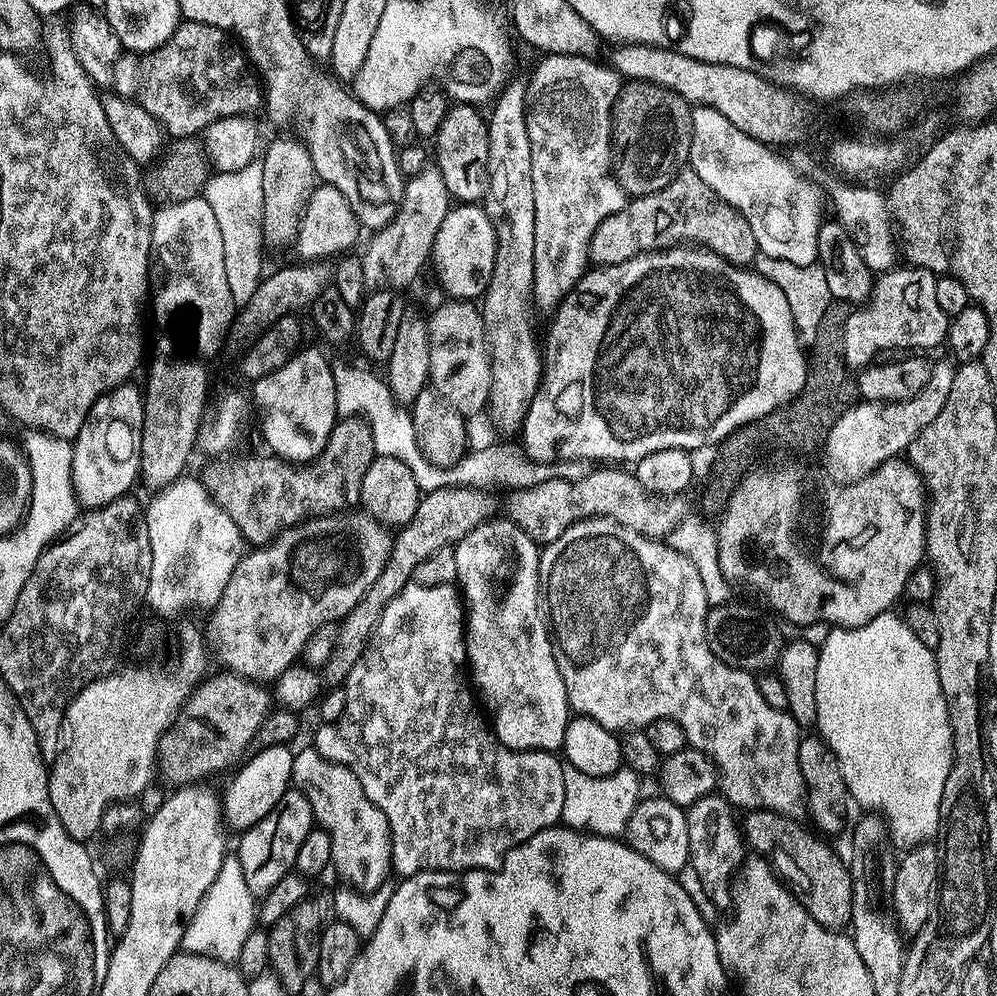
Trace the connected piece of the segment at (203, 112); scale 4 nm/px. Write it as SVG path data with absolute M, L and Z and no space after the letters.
M184 20L166 43L156 48L155 51L147 53L143 60L144 73L140 76L138 102L159 124L164 125L165 133L169 137L199 137L205 128L222 118L247 116L255 113L256 107L258 109L261 107L261 81L254 75L245 53L237 47L233 37L218 26Z

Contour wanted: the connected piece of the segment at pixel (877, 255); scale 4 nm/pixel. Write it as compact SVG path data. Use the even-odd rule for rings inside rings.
M832 178L825 188L823 195L832 203L836 211L835 223L840 224L850 234L854 246L858 248L858 254L862 254L862 262L872 273L879 274L887 272L898 260L898 246L894 241L894 225L892 213L888 210L888 202L883 191L880 192L876 186L865 186L860 182L849 182L844 178ZM897 256L897 260L896 260Z

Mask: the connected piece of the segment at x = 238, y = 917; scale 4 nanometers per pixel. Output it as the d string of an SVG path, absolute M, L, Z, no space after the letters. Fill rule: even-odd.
M225 855L218 878L210 884L210 890L202 898L194 918L186 926L186 934L180 943L181 949L190 954L209 956L215 960L235 962L242 954L242 946L258 924L258 900L250 894L246 877L242 875L242 862L239 855Z

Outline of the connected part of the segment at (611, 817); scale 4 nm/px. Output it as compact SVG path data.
M568 761L562 762L563 784L566 786L563 799L561 821L577 830L585 830L593 835L617 837L627 831L628 822L632 817L642 793L640 793L641 777L632 768L622 766L612 775L594 778L583 774Z

